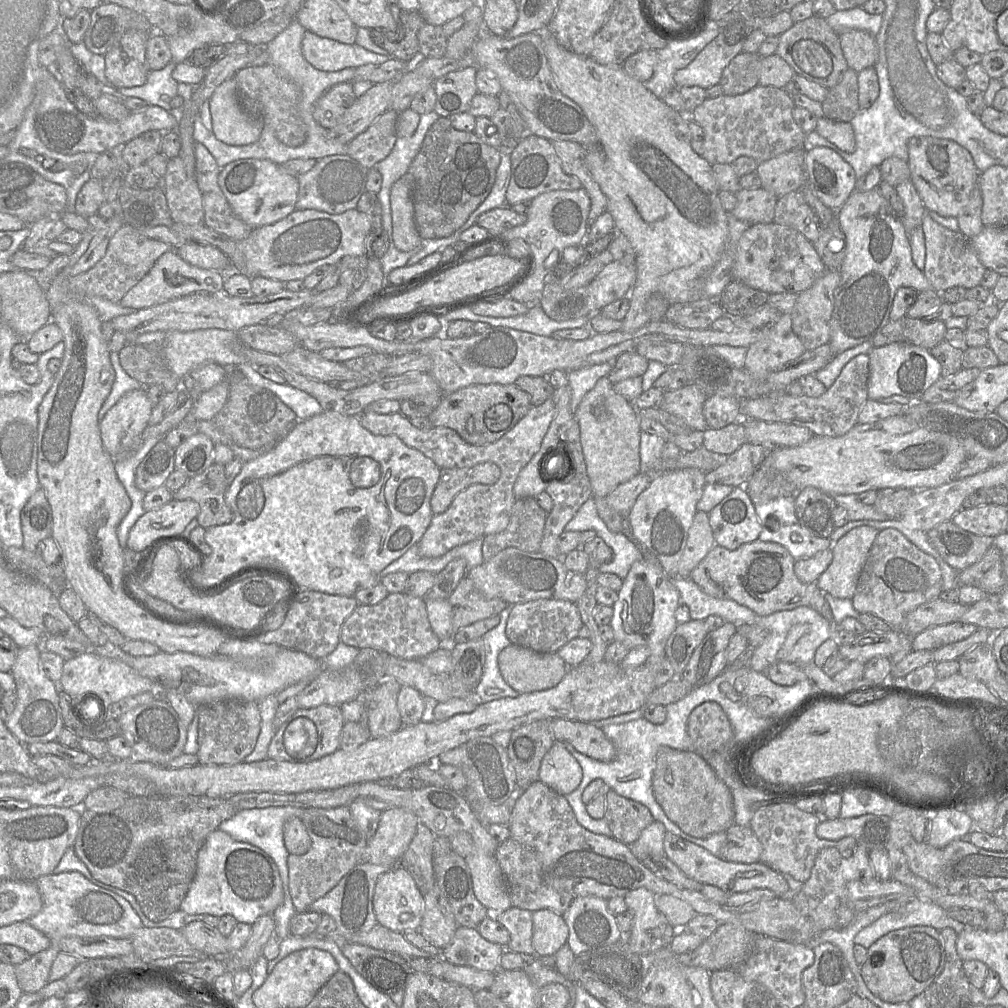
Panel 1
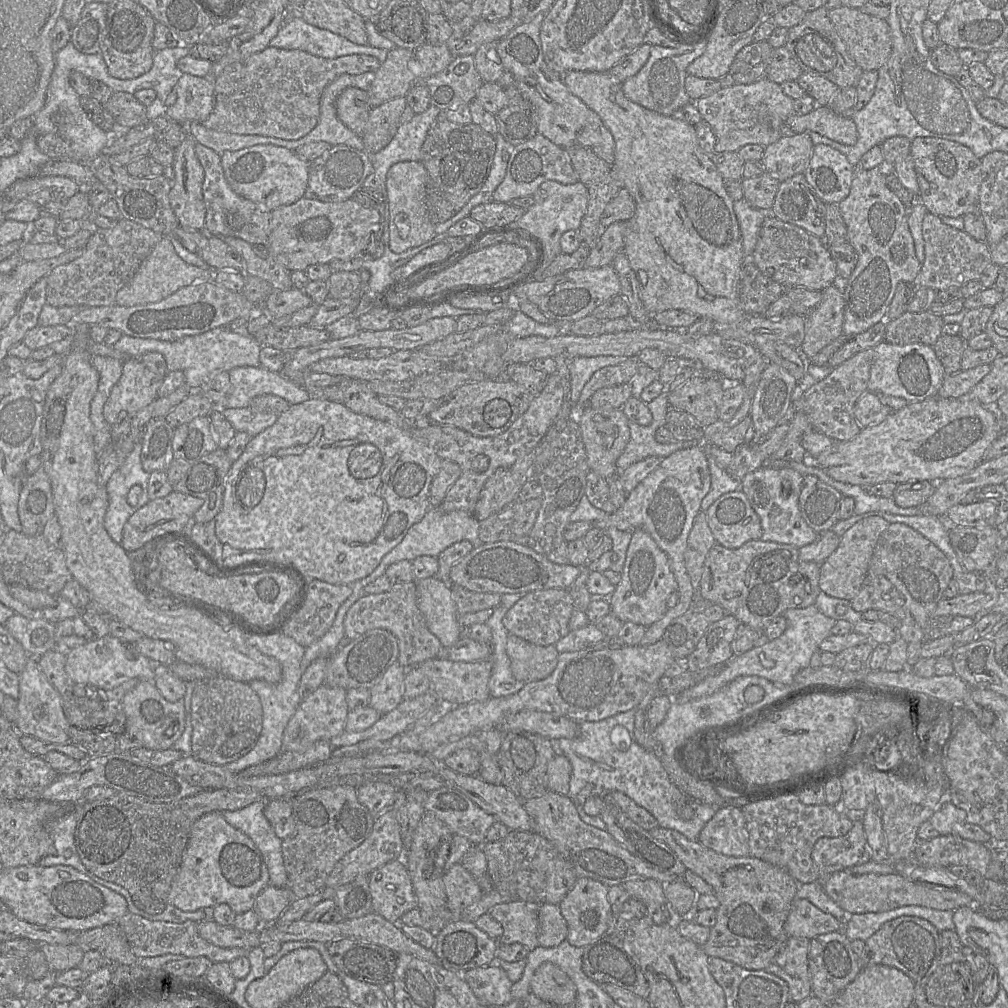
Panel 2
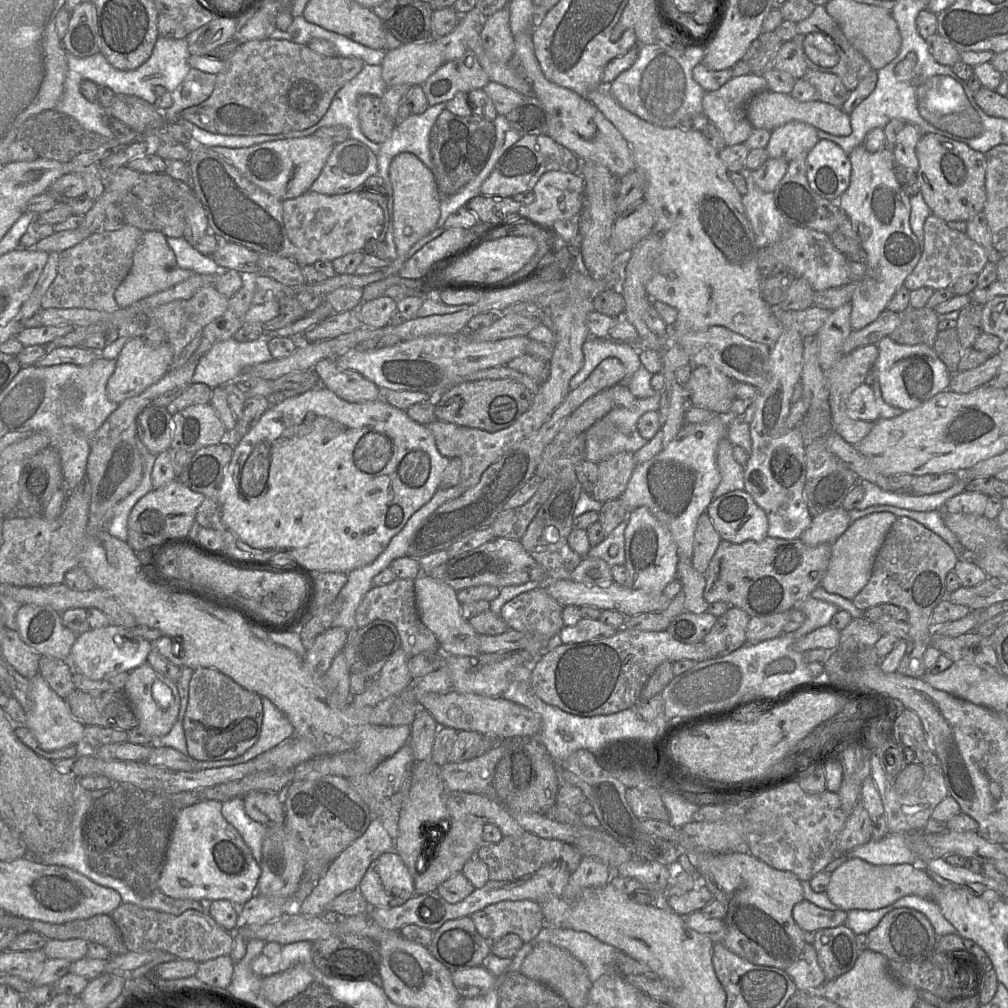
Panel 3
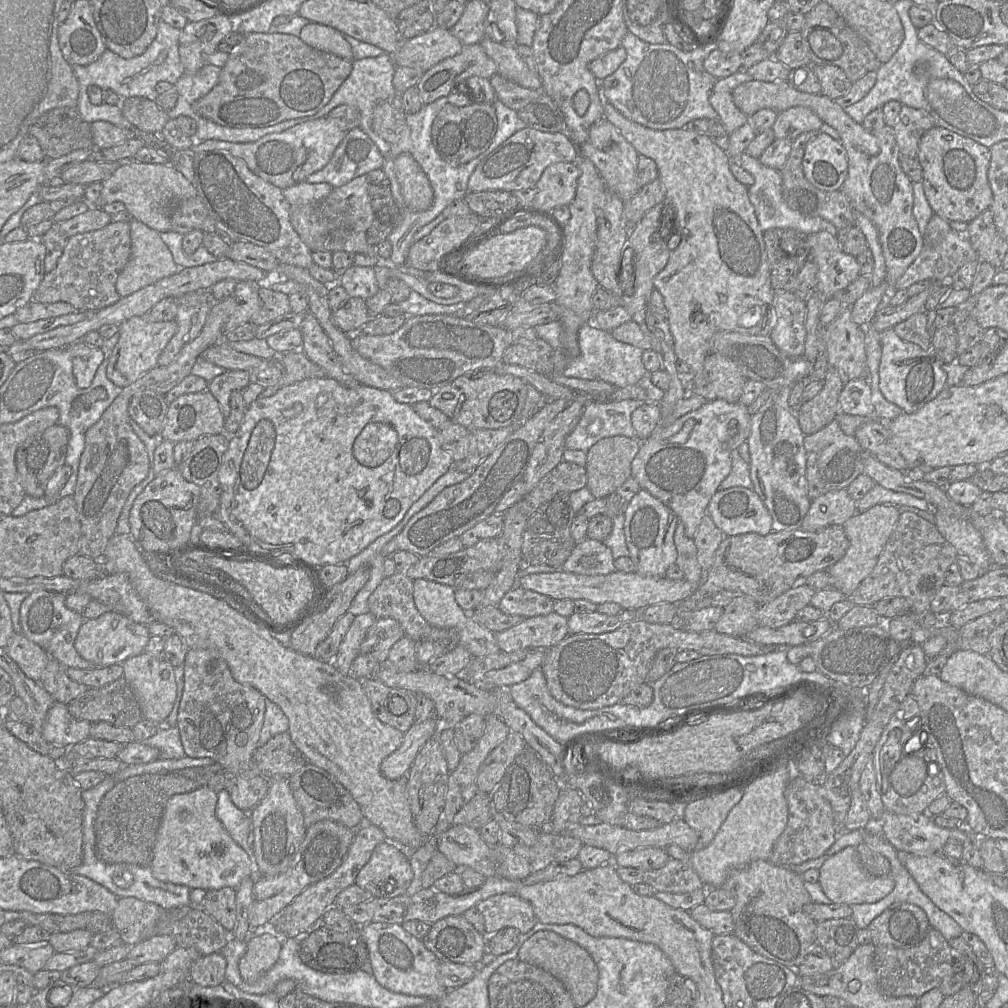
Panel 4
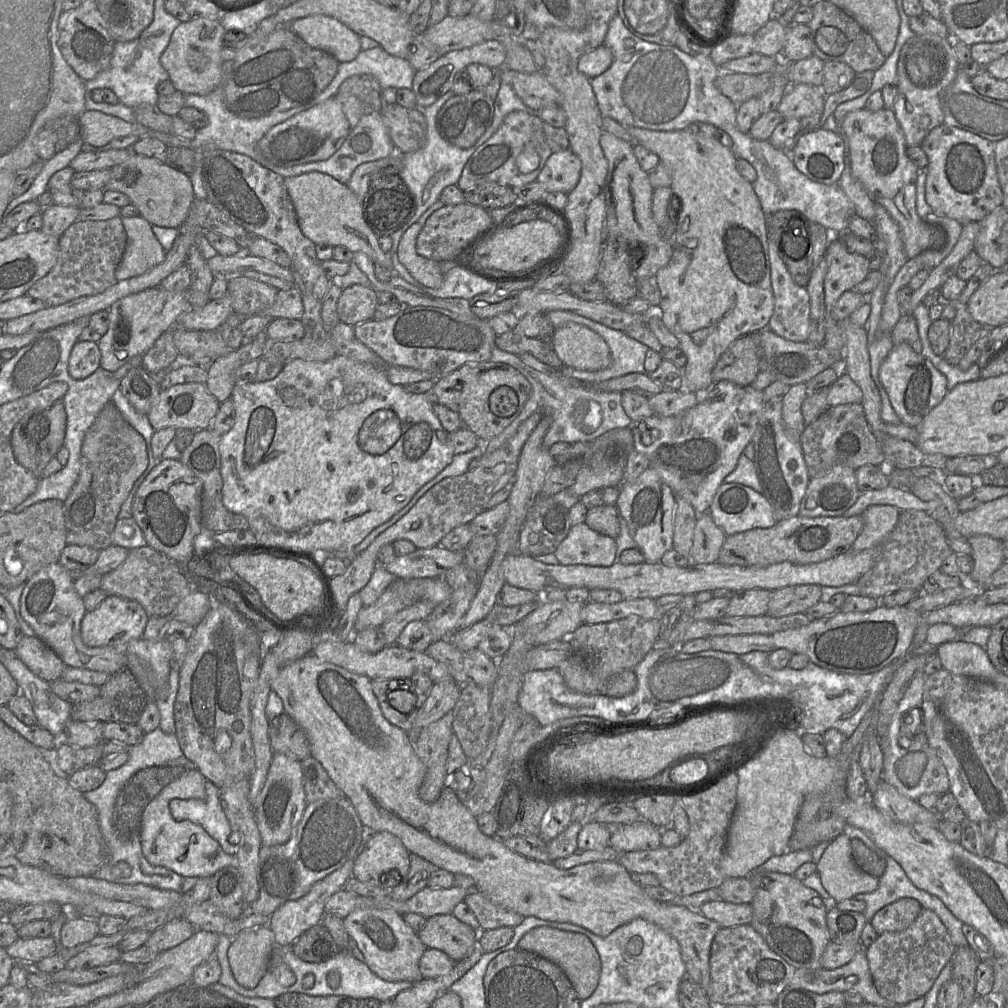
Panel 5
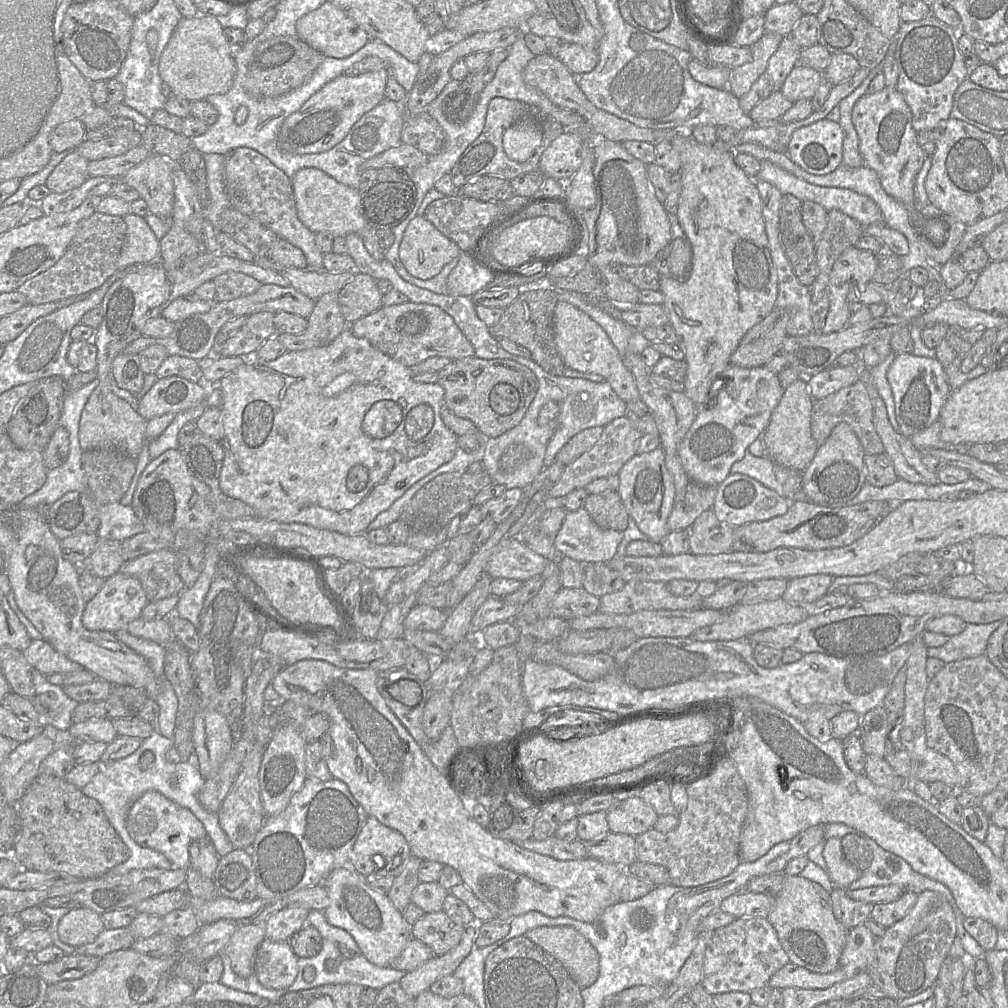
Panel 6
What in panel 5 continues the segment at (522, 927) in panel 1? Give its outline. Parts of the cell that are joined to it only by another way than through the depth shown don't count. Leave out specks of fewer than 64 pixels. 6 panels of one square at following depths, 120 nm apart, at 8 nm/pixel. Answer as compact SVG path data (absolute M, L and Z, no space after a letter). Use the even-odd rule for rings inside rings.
M474 885L464 902L472 910L480 924L480 930L492 930L500 927L512 927L520 925L525 917L504 908L498 907L480 893Z

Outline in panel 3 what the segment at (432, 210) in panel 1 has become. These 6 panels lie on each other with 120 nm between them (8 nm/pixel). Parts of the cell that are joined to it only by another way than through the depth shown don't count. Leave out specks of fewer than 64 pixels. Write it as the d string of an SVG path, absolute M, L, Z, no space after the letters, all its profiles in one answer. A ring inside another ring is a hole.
M446 108L441 112L441 114L438 116L434 125L431 128L430 140L429 140L429 147L430 147L430 152L431 152L431 156L432 156L432 160L433 160L432 173L434 175L437 189L438 189L438 192L440 195L440 210L441 210L441 199L449 198L449 197L457 194L462 188L464 188L470 181L472 181L483 170L483 168L485 167L485 165L487 164L487 162L491 156L491 153L492 153L494 145L495 145L495 141L496 141L496 131L495 131L494 122L488 121L488 120L484 119L483 117L477 116L475 114L472 114L468 117L457 116L457 115L451 113Z

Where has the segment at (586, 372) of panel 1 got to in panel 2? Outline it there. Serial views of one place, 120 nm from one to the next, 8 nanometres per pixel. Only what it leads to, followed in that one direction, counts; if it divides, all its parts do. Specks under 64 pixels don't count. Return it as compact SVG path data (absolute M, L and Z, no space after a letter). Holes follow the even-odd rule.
M597 356L597 357L578 357L569 362L569 372L571 375L570 397L572 404L579 400L585 384L592 375L607 366L618 365L629 357L618 356Z

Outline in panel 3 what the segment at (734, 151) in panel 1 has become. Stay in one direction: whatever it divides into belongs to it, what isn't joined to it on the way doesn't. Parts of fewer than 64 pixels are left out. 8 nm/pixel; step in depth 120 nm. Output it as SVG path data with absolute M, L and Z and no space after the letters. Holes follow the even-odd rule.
M750 73L733 77L719 89L704 94L702 100L703 114L721 131L726 146L744 143L749 138L753 126L747 118L747 104L754 95L766 89L768 89L767 82L763 76Z

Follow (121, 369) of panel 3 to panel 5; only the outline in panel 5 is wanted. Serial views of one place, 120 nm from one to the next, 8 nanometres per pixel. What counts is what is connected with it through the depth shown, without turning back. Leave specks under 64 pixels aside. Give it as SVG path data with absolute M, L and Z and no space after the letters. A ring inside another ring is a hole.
M160 286L117 300L107 310L108 330L97 342L101 352L100 367L115 372L132 358L143 356L162 334L178 327L179 318L191 308L188 290L172 292Z

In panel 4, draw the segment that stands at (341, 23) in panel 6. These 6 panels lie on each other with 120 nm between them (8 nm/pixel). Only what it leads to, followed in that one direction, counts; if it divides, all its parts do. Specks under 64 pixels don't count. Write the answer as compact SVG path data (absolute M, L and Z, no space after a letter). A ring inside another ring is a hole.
M310 22L301 29L299 38L317 50L354 61L351 45L345 40L343 33L335 28Z

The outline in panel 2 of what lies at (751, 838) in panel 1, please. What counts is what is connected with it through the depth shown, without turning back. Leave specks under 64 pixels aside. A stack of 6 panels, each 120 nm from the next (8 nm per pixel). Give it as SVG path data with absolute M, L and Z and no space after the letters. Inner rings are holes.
M722 806L701 830L698 842L726 856L750 856L741 808Z

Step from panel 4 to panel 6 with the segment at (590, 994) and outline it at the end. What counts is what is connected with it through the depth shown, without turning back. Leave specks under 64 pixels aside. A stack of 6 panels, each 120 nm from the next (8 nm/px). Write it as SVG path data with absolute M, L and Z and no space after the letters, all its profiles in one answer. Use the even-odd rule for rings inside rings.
M542 926L524 934L529 940L555 957L580 989L593 985L598 976L597 950L571 926Z

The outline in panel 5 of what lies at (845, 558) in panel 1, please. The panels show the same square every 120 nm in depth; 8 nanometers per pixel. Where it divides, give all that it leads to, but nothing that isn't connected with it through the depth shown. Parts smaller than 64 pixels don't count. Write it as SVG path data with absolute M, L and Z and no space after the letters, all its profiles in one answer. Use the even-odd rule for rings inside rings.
M872 505L861 514L863 529L849 550L862 551L877 545L884 545L895 528L900 510L892 505Z

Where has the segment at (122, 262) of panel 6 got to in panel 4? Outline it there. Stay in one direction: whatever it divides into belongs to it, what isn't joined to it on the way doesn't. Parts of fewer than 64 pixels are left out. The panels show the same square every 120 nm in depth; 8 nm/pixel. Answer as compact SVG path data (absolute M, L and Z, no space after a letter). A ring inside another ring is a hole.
M131 219L129 225L130 257L116 281L116 291L120 297L128 296L162 278L174 275L180 270L173 260L171 251L160 237L160 233L136 219Z

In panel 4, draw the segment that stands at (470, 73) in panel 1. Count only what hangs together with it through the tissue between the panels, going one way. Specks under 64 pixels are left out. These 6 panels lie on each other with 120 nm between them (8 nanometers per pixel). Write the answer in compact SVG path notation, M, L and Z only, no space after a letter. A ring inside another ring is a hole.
M480 43L463 46L461 52L427 70L416 88L424 105L448 97L455 86L472 76L490 79L497 73L494 61Z

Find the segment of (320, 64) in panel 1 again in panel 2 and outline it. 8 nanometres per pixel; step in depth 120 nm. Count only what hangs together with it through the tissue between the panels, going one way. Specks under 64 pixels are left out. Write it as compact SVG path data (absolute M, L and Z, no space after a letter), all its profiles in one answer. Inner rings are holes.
M300 14L282 24L269 46L298 49L326 59L354 54L369 55L378 59L381 64L386 60L388 53L385 49L354 44L338 34L312 26L306 23Z

